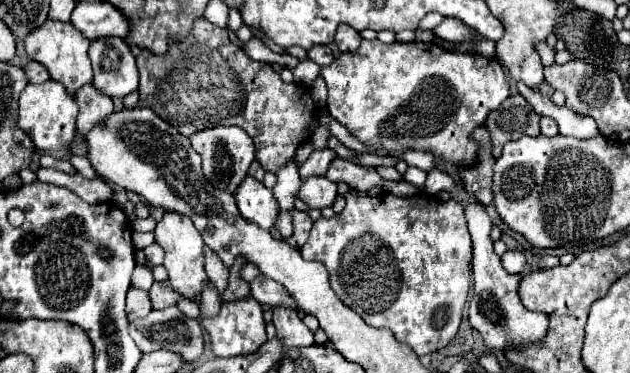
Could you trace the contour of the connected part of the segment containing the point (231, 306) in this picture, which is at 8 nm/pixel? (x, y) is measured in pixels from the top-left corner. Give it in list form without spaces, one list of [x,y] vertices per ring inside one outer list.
[[[246,296],[238,302],[222,302],[222,308],[216,316],[206,318],[202,316],[202,326],[210,336],[212,342],[212,352],[216,356],[240,356],[240,354],[250,354],[258,350],[266,342],[266,332],[264,332],[264,318],[262,318],[262,306],[252,298]]]

